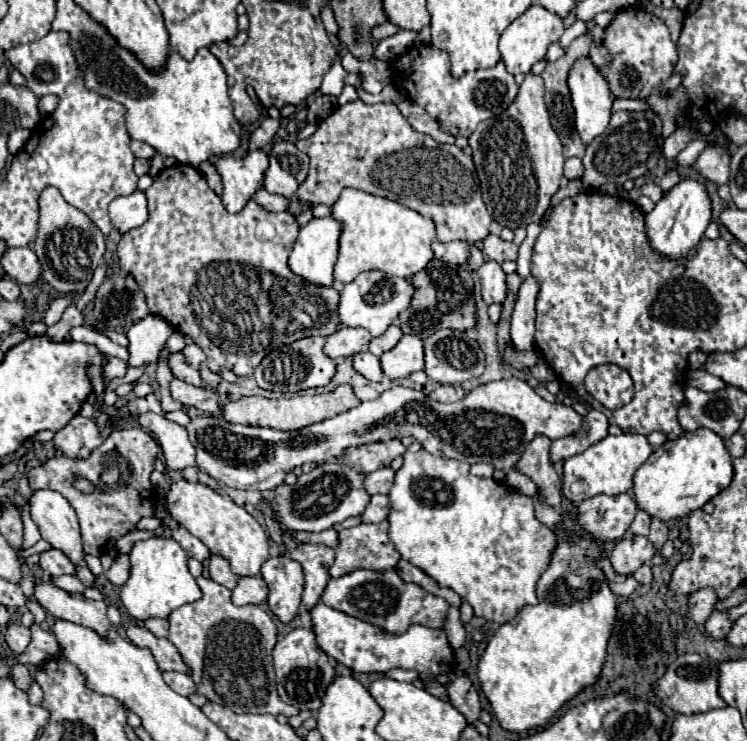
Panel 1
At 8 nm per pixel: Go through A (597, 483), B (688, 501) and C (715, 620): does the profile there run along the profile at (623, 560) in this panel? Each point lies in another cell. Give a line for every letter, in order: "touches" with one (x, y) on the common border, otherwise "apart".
A: apart
B: apart
C: apart

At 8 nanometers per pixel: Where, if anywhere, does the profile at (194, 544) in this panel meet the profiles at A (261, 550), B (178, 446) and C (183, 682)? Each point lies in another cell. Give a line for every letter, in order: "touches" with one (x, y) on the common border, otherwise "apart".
A: touches (195, 537)
B: apart
C: apart

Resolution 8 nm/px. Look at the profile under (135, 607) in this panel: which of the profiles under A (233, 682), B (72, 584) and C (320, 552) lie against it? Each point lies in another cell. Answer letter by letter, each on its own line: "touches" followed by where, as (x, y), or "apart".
A: touches (191, 602)
B: apart
C: apart

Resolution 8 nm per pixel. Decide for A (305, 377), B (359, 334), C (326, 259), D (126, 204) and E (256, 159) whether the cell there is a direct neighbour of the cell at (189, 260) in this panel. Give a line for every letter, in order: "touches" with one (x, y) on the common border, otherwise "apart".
A: touches (286, 345)
B: touches (333, 332)
C: touches (300, 275)
D: touches (145, 220)
E: touches (237, 212)

